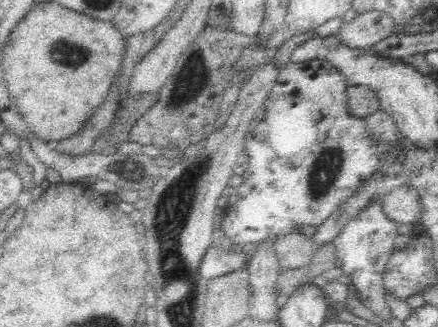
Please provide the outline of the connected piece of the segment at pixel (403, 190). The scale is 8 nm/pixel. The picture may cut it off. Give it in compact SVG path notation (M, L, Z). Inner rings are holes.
M409 184L398 186L383 197L382 210L397 224L417 224L422 212L419 192Z

